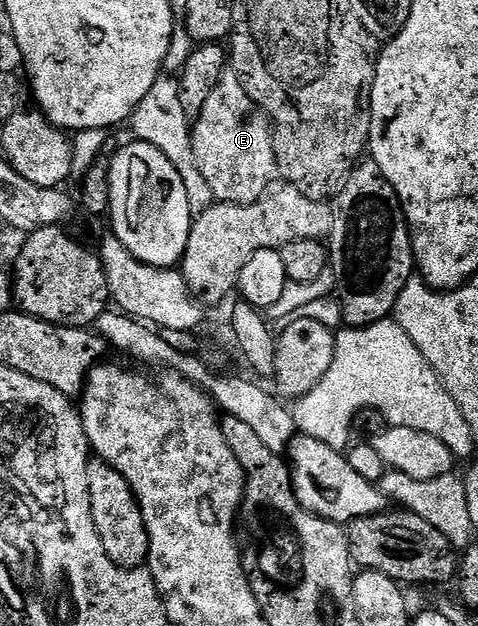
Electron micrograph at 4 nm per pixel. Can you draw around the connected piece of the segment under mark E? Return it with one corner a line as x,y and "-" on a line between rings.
233,73
223,74
208,101
204,101
204,109
192,123
192,138
196,165
204,173
204,181
212,185
212,193
219,203
255,203
279,178
272,124

